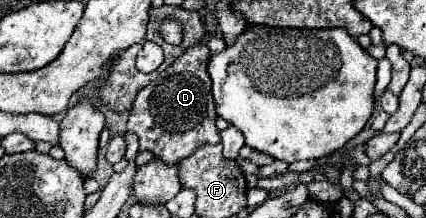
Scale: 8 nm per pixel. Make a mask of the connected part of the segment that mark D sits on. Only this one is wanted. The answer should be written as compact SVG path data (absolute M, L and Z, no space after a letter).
M192 46L154 82L138 92L130 110L128 130L138 134L140 150L150 150L160 160L176 164L188 158L198 146L220 142L220 132L214 124L218 114L210 92L208 58L208 46Z

